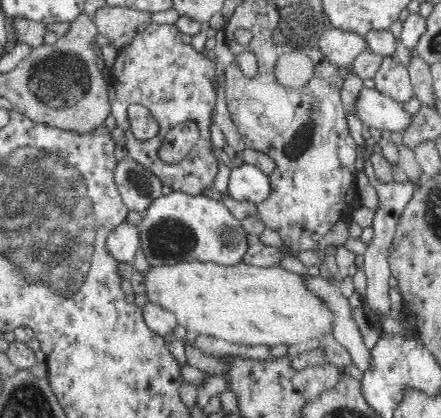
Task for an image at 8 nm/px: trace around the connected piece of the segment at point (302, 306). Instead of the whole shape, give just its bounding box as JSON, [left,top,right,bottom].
[144,261,334,351]

